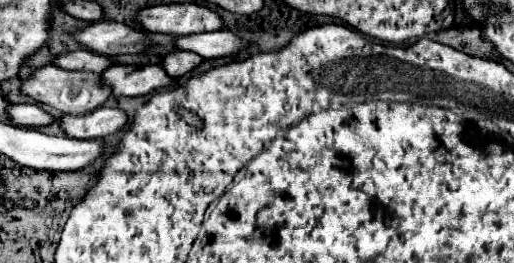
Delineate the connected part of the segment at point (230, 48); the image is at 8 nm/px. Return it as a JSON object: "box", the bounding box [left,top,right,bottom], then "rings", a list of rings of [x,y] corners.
{"box":[173,31,245,59],"rings":[[[211,31],[211,33],[199,33],[199,35],[181,35],[173,39],[175,49],[193,51],[203,59],[213,57],[225,57],[245,47],[245,43],[233,35],[231,31]]]}

